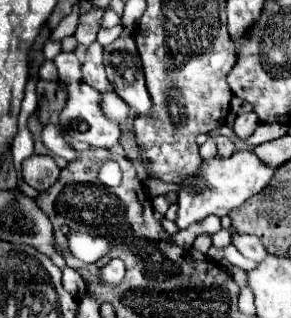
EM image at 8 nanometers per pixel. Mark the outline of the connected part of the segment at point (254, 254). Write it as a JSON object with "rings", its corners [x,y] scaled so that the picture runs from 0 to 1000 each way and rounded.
{"rings":[[[797,733],[797,770],[852,814],[866,821],[900,821],[914,808],[914,783],[900,777],[900,764],[866,745],[866,739],[818,739],[818,733]]]}

